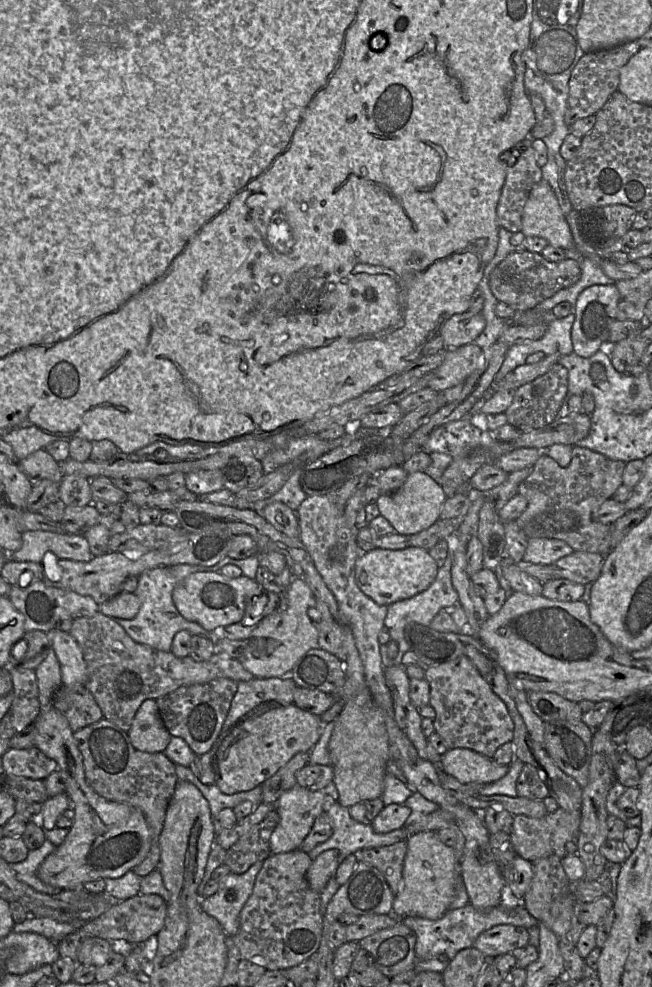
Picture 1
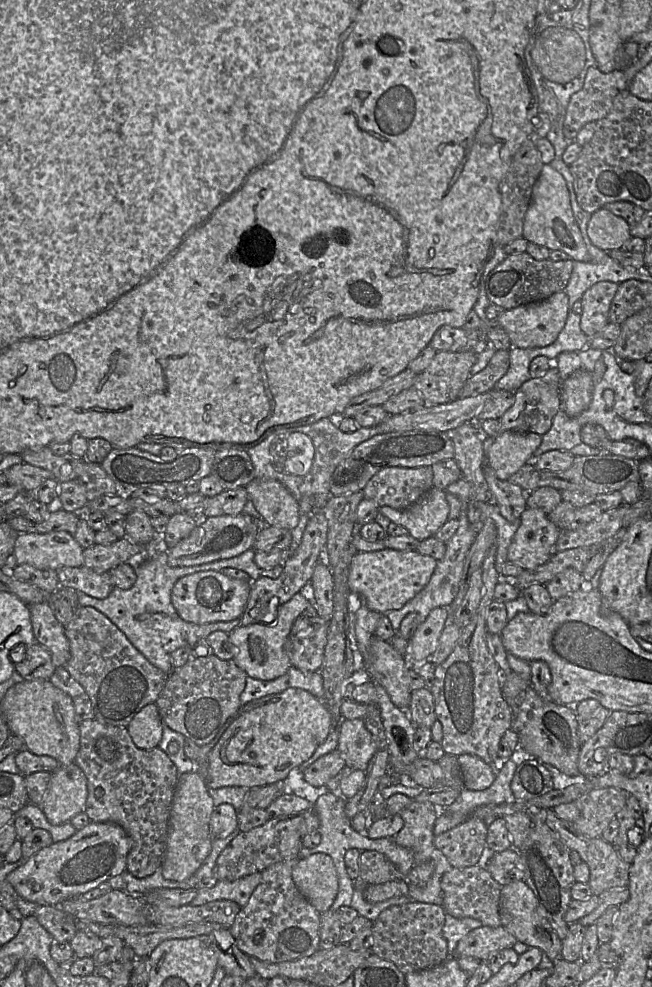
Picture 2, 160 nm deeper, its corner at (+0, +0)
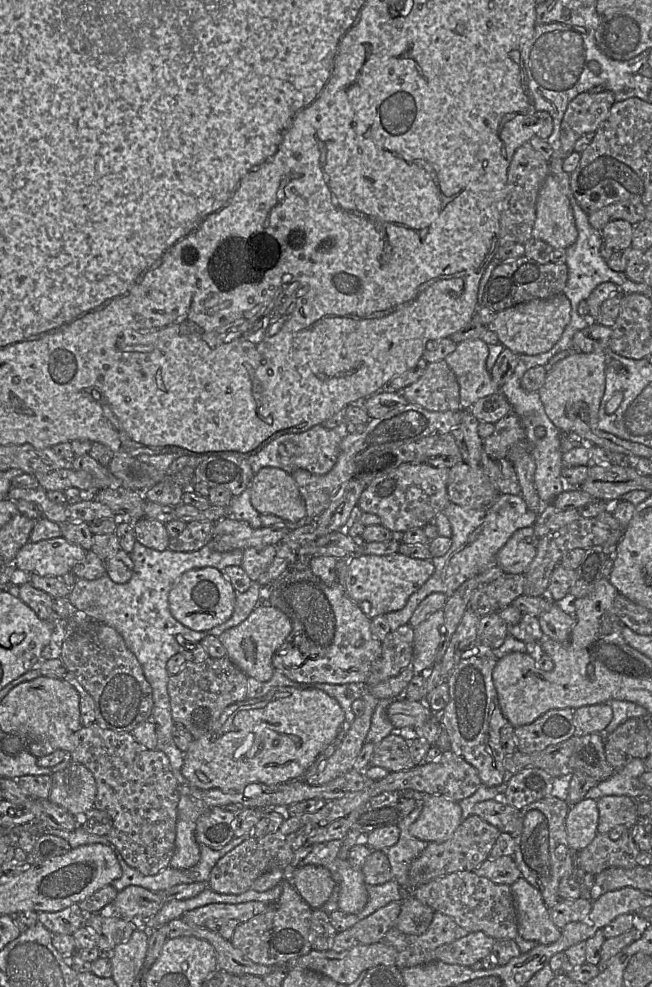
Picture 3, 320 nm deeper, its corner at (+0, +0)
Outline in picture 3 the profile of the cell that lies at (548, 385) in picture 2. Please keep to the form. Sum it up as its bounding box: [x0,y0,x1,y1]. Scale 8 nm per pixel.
[483,411,526,458]

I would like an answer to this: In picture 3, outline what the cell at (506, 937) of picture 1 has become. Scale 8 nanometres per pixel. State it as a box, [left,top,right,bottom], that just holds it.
[435,932,495,967]

